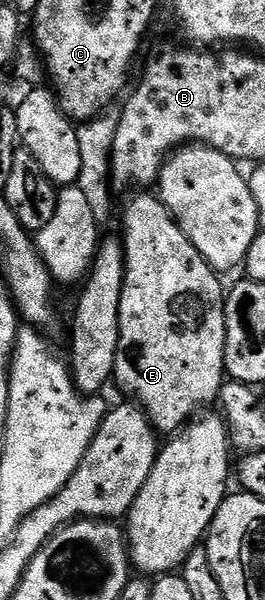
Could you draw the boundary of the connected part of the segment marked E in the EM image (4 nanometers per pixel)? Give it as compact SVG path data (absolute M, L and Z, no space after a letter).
M142 191L139 197L134 197L130 202L126 205L126 210L122 213L122 234L120 234L120 240L122 243L122 248L124 250L124 268L122 271L122 294L120 295L120 343L118 344L118 350L116 351L116 363L114 364L114 375L112 378L113 384L118 384L120 388L123 389L124 392L127 393L127 398L133 399L138 408L145 413L146 417L150 421L150 425L154 428L155 434L163 435L162 433L166 433L165 435L174 435L179 432L193 418L195 415L201 414L203 412L202 409L205 405L210 405L219 400L222 387L224 382L227 380L226 375L226 364L224 363L224 343L226 342L226 328L224 327L224 311L226 310L226 302L224 300L224 285L222 289L222 285L218 282L219 274L210 266L206 260L200 255L200 251L196 251L196 247L192 247L192 243L188 239L188 235L184 235L184 231L174 222L174 216L170 214L166 209L166 205L162 202L157 196L149 197L149 192Z

